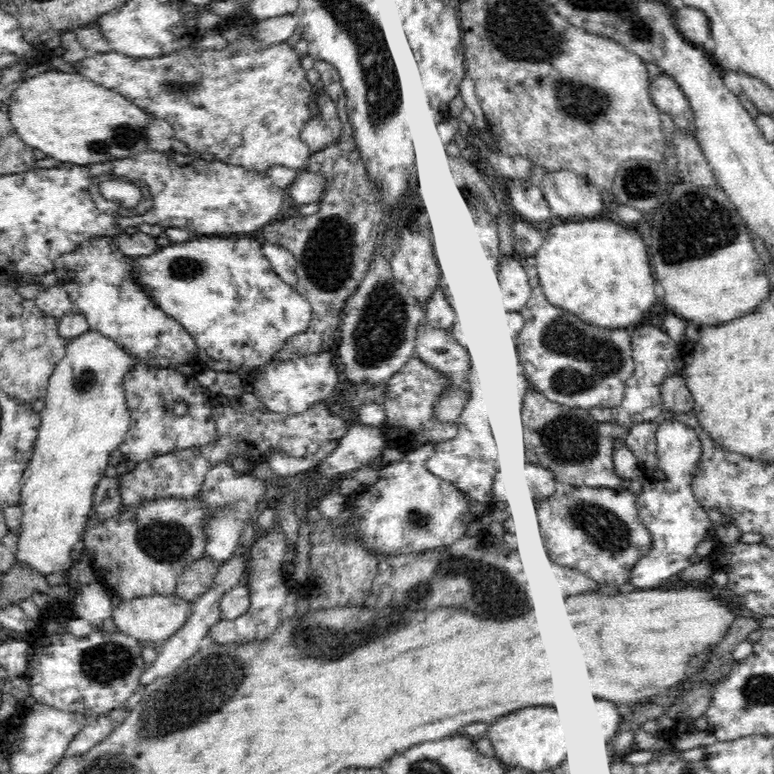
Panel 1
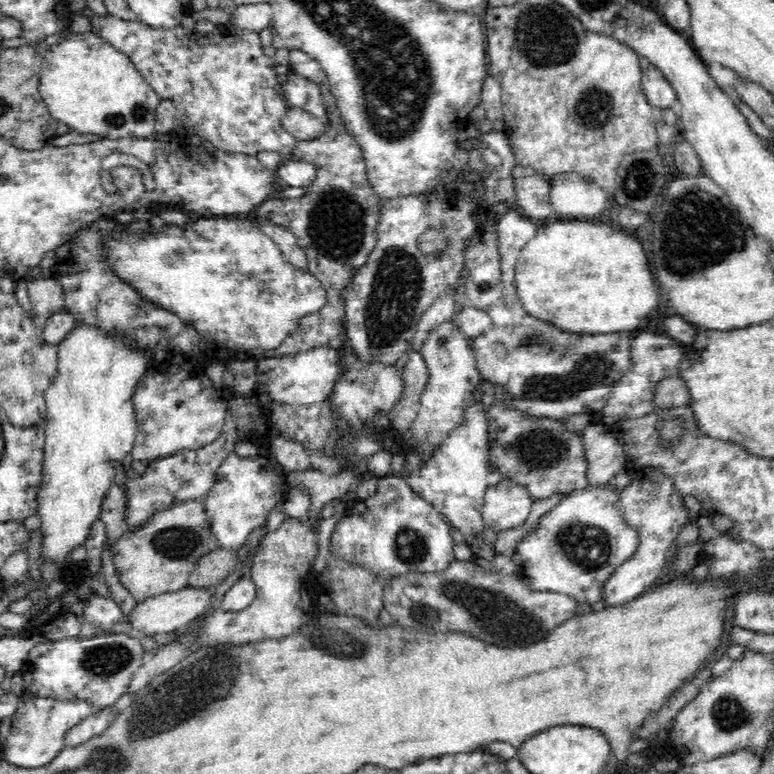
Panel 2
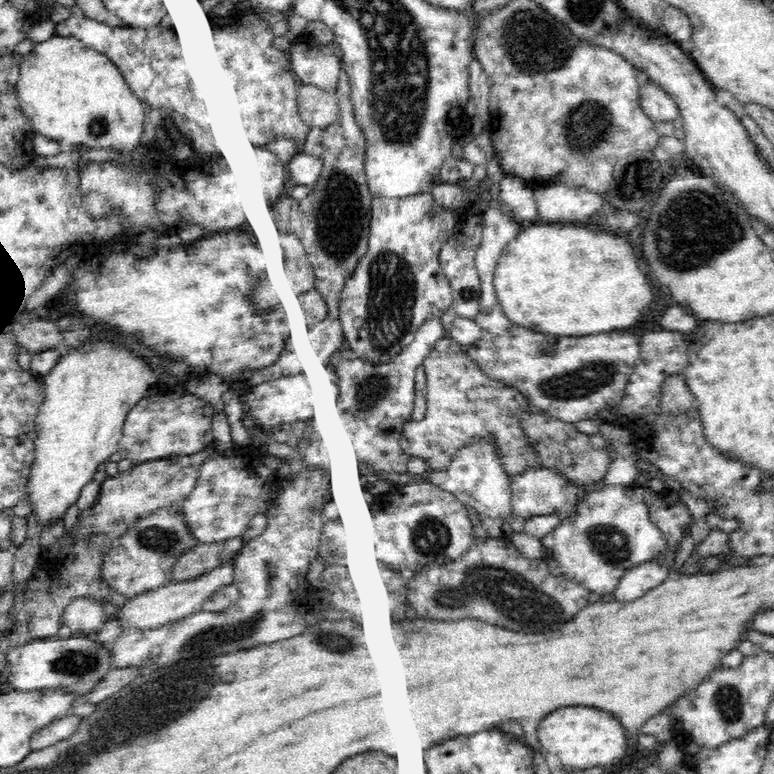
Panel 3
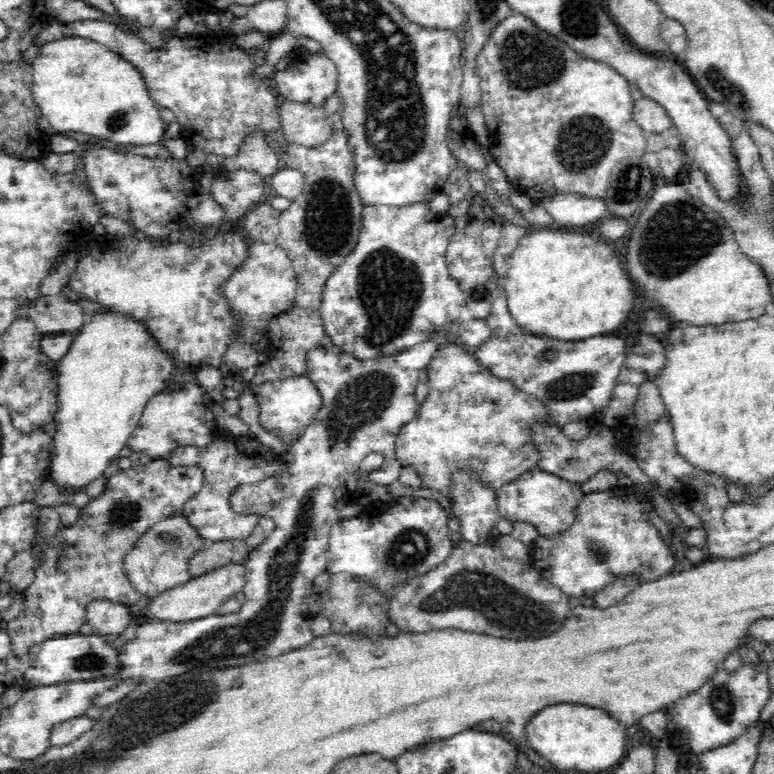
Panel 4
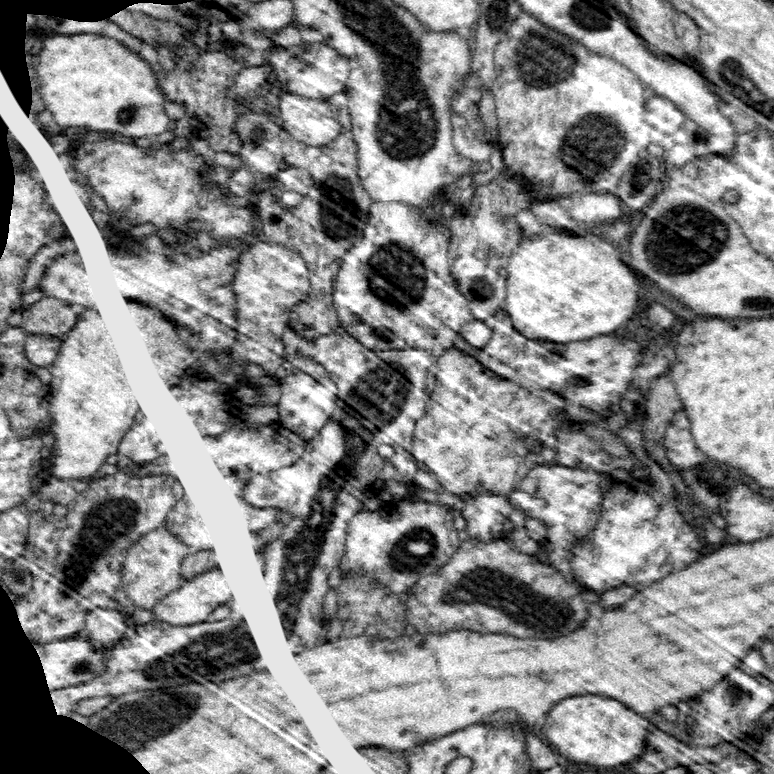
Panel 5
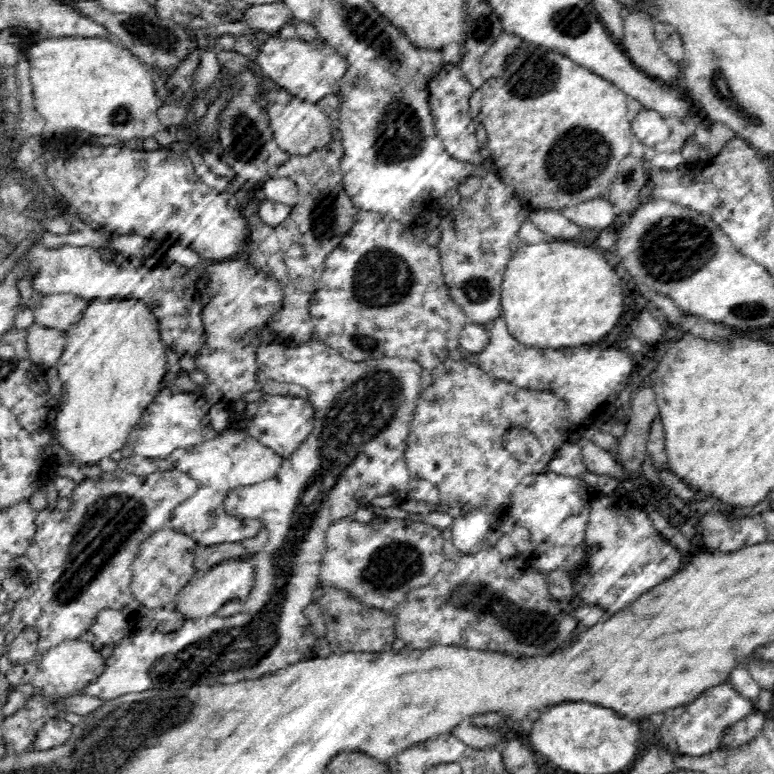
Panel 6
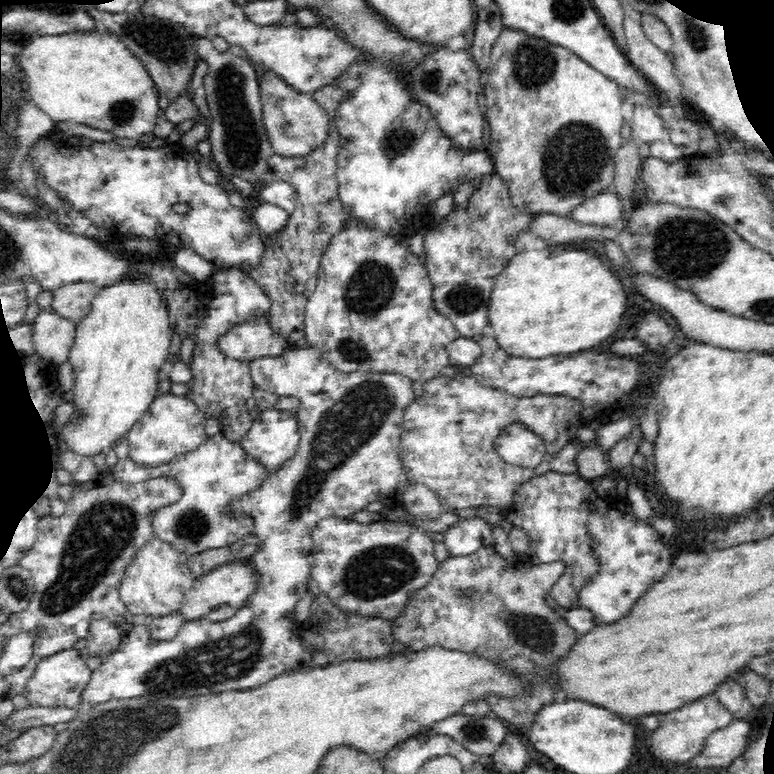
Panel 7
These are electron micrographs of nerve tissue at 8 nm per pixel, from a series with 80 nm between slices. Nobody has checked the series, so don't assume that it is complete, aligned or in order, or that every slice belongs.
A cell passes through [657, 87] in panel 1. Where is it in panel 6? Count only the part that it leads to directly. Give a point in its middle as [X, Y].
[649, 127]

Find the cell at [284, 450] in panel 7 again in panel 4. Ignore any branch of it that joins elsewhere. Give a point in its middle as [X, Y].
[285, 406]

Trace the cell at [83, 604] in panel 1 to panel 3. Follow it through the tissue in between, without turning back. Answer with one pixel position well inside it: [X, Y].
[83, 615]

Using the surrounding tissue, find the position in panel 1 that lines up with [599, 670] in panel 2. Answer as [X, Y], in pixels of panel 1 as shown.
[615, 647]

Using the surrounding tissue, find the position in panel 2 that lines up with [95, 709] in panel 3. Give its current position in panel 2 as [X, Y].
[119, 708]

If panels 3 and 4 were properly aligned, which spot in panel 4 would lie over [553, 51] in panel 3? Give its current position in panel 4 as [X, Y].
[550, 61]

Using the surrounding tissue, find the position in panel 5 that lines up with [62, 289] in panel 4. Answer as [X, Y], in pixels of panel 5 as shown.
[53, 294]

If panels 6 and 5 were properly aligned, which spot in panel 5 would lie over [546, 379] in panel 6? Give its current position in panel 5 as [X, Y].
[552, 376]

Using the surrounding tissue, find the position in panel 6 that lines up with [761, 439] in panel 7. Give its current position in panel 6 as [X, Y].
[763, 444]

